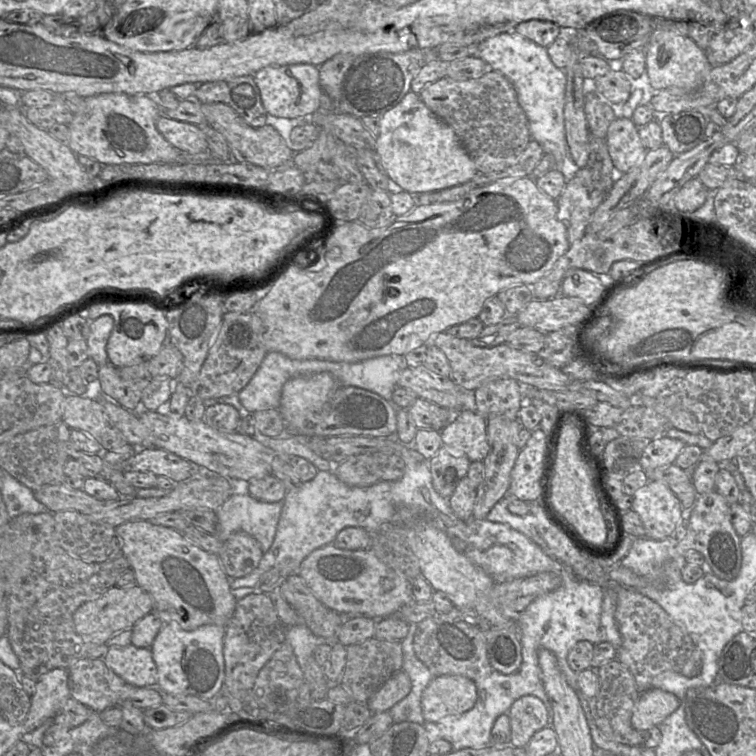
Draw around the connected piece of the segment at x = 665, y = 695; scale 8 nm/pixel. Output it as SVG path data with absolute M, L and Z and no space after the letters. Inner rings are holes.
M652 688L642 692L633 710L631 724L638 731L645 731L661 724L680 706L679 698L667 691Z

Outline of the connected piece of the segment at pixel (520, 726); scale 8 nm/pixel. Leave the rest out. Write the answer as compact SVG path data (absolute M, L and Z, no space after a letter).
M525 695L517 699L507 715L511 725L511 743L517 748L525 748L533 735L550 725L550 713L539 698Z

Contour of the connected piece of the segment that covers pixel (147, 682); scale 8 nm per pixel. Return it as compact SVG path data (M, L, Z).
M110 646L103 661L126 682L138 686L157 686L158 674L150 648Z

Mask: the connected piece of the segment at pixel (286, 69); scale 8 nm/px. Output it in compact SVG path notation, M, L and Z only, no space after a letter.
M312 64L266 66L253 75L262 104L268 114L282 118L306 119L321 110L323 91L319 83L319 67Z

